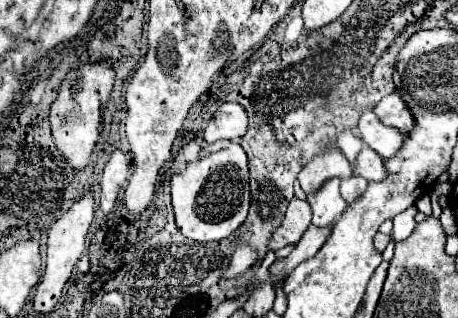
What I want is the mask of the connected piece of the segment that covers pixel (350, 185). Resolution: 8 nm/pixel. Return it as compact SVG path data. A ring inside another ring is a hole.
M352 176L350 180L342 180L340 192L342 192L342 198L346 200L348 206L350 206L354 200L358 200L358 196L364 194L366 184L368 184L368 182L356 182L356 176Z

